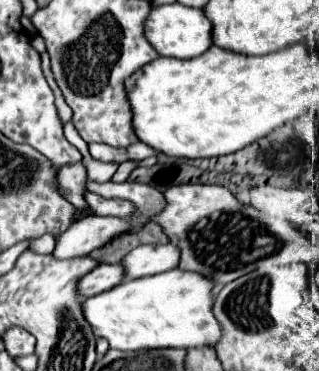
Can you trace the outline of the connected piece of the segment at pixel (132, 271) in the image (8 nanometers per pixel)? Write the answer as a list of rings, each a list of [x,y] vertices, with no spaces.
[[[144,244],[134,248],[124,260],[128,280],[154,276],[176,268],[180,262],[180,248],[174,244]]]

